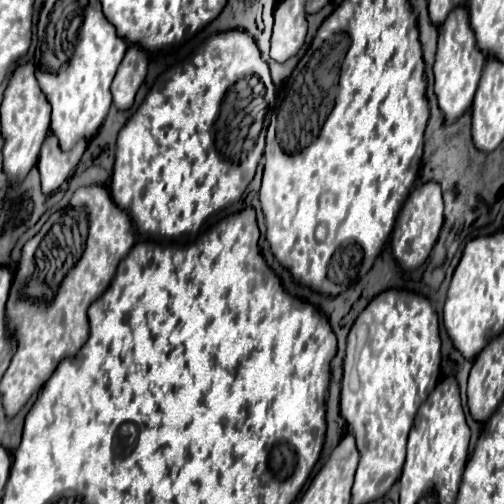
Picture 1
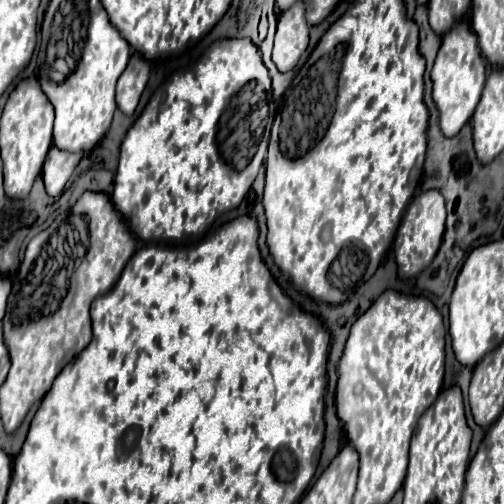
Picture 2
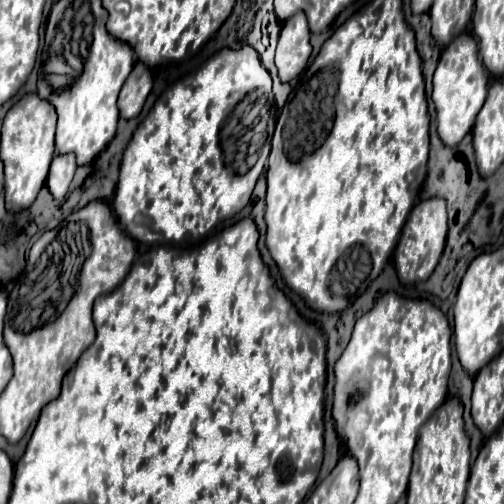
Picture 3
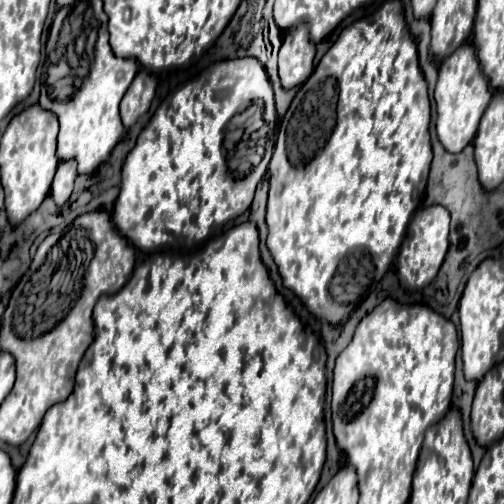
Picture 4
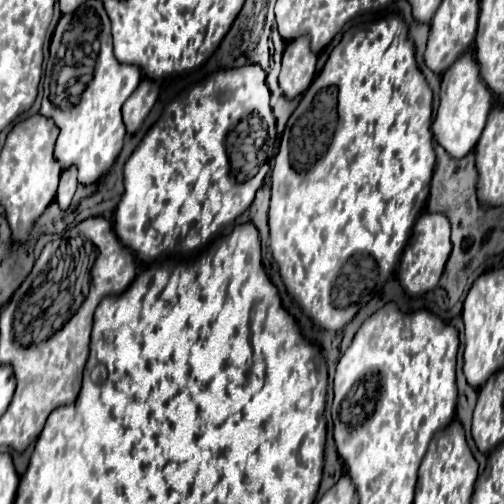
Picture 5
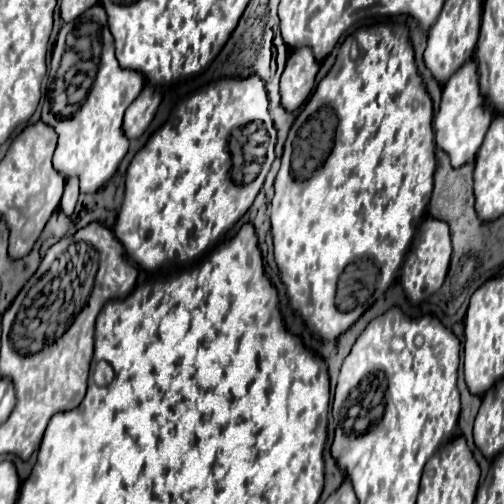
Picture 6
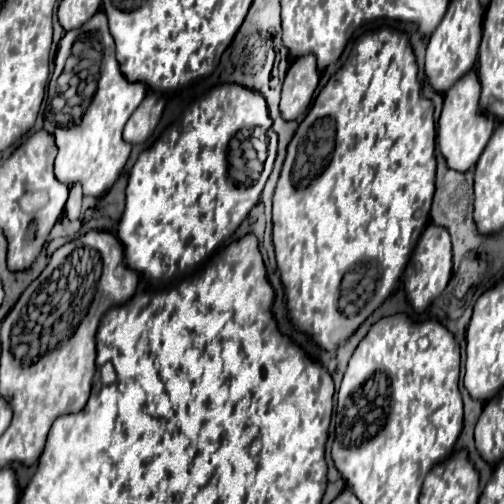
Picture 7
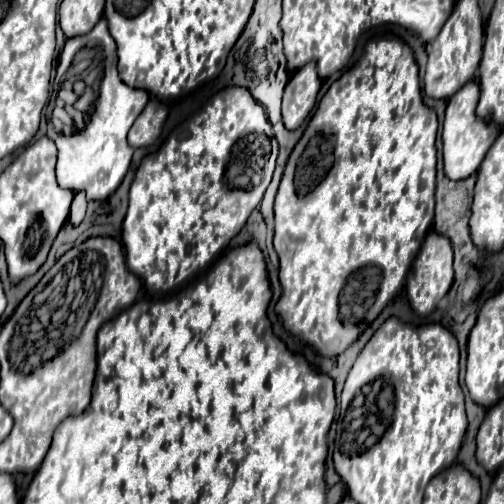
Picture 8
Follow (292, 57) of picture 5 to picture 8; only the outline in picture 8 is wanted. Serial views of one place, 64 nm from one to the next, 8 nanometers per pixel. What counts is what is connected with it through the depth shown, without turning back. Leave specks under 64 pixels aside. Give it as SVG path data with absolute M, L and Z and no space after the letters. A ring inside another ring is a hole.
M304 64L300 72L294 72L290 76L282 98L282 120L286 128L294 130L310 116L318 90L320 76L316 74L316 64Z

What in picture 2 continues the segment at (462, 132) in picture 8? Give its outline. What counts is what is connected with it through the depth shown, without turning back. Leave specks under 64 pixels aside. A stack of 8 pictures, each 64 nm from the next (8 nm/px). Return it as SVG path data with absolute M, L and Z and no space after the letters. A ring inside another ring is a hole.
M462 20L442 36L442 46L438 50L438 56L432 68L432 80L434 80L432 98L440 110L440 130L446 136L458 134L460 128L474 114L476 104L480 100L482 86L484 86L484 78L486 78L486 62L480 56L480 48L476 44L474 32L470 30L468 22Z

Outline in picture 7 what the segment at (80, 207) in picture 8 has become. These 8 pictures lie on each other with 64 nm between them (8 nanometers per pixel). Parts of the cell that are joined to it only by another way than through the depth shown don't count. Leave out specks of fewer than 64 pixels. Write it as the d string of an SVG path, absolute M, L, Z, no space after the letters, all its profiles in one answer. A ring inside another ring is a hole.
M72 184L68 200L66 200L66 218L68 220L78 220L80 200L82 200L82 188L80 188L80 184Z

